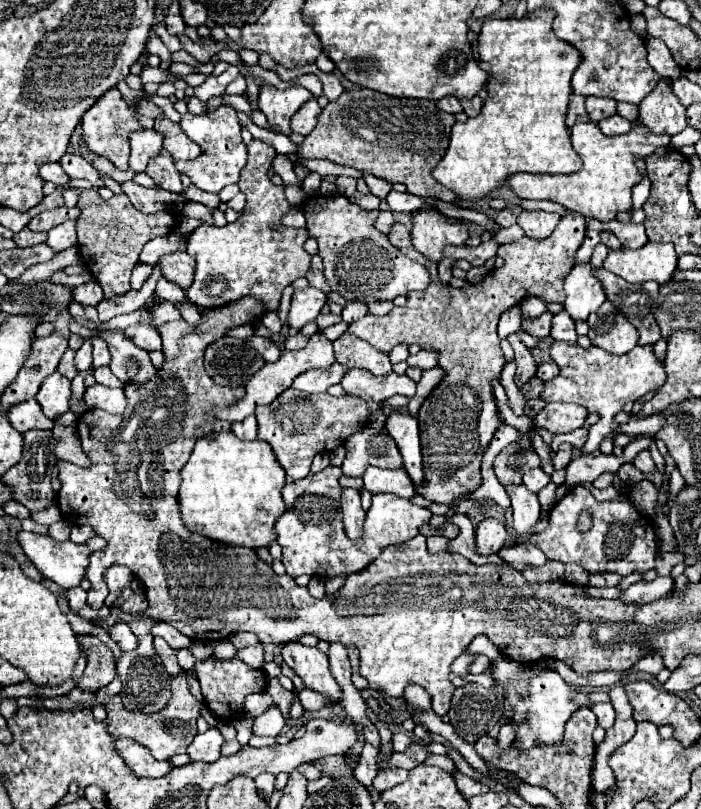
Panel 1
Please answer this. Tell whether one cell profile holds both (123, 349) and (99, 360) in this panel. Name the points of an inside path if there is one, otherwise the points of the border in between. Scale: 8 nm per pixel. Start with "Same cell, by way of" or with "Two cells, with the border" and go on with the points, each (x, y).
Two cells, with the border (97, 335), (103, 337), (103, 339), (106, 340), (108, 346), (110, 347), (112, 361), (110, 362), (109, 366)

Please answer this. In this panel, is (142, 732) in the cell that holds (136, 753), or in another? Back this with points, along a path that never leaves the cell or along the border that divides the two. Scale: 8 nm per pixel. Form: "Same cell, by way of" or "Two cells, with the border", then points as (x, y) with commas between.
Two cells, with the border (117, 739), (127, 738), (135, 740), (146, 746), (156, 760), (169, 761)

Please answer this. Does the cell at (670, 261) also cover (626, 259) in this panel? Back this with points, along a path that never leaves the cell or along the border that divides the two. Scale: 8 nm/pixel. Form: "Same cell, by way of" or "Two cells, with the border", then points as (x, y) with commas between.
Same cell, by way of (648, 257)

